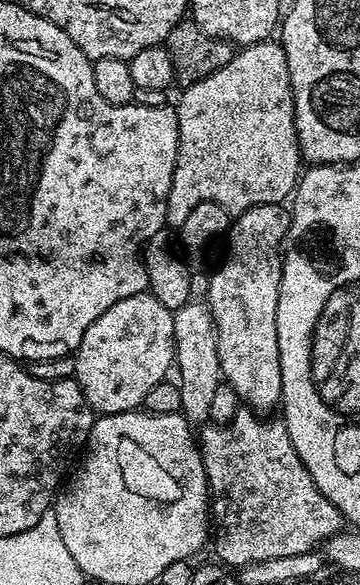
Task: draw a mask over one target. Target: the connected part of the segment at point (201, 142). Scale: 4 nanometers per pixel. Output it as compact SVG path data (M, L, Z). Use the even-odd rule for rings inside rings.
M269 39L240 47L232 55L231 61L225 66L221 66L221 70L209 74L209 78L201 78L201 82L186 85L182 91L183 97L180 98L179 104L177 103L179 149L177 150L177 162L173 170L173 178L169 186L169 194L167 195L167 224L172 229L177 230L185 222L185 218L189 218L193 206L201 206L201 202L217 202L221 206L225 206L225 210L232 214L238 214L249 210L253 206L261 206L262 204L283 204L294 193L299 183L301 157L299 155L297 126L295 125L295 99L289 82L289 66L287 65L282 43Z

